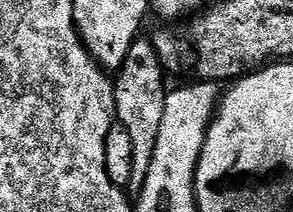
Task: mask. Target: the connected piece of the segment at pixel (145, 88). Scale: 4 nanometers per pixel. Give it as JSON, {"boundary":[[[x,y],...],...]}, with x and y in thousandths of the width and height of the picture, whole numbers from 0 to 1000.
{"boundary":[[[478,175],[440,231],[440,269],[389,358],[392,552],[427,590],[454,660],[454,835],[440,882],[451,906],[488,896],[509,778],[522,778],[522,703],[536,703],[536,627],[549,627],[549,552],[563,533],[563,476],[577,425],[573,358],[563,349],[536,231],[512,179]]]}

